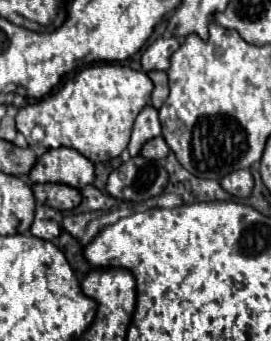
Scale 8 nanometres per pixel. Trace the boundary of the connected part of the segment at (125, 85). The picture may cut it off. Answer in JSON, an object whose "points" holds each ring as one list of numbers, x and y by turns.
{"points":[[119,64,89,66,67,80,59,90,49,96,23,106,17,112,17,130,31,142,31,130,41,126,45,138,41,148,73,148,89,158,93,164,107,162,121,156,129,144,133,122,137,114,149,104,153,82,145,72]]}

